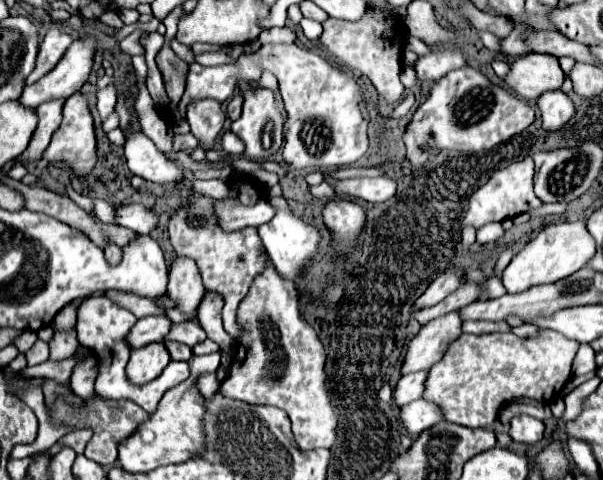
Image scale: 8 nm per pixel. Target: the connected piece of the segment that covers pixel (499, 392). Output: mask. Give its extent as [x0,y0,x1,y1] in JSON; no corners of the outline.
[422,330,578,428]

